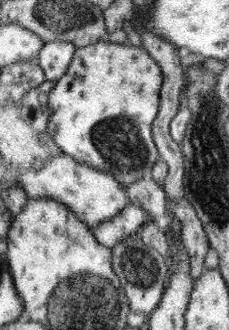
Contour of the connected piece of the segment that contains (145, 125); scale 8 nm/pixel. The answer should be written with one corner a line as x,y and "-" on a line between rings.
107,39
97,41
95,44
76,49
67,72
55,82
53,90
49,93
48,107
51,115
47,123
47,134
51,134
53,142
62,150
63,154
72,156
76,161
98,168
99,171
111,173
124,187
128,184
152,174
154,164
159,159
158,148
155,146
152,135
152,124
159,112
160,91
163,83
163,73
156,60
143,48
124,42
111,43

